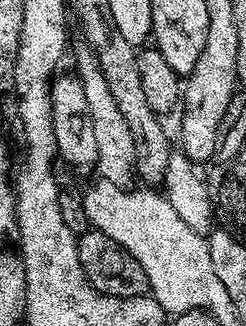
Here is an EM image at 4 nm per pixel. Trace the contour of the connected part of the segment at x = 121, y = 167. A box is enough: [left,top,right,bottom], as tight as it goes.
[75,43,137,189]

